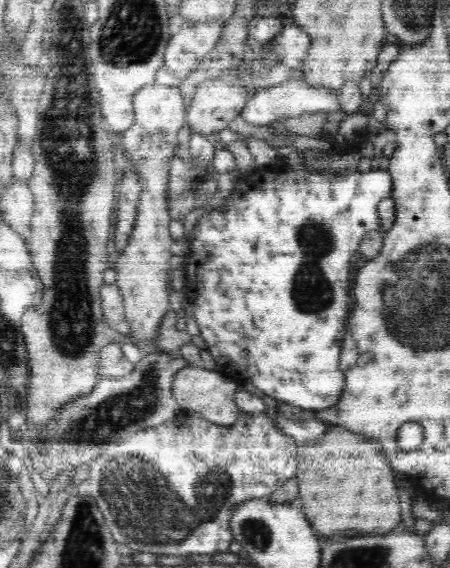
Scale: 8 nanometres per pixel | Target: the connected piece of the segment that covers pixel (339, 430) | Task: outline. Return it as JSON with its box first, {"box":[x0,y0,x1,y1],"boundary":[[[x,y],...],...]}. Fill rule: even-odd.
{"box":[295,425,401,538],"boundary":[[[330,425],[316,442],[304,442],[298,445],[298,464],[295,478],[302,500],[302,512],[320,538],[336,536],[346,530],[369,532],[388,532],[401,522],[399,493],[394,479],[397,473],[389,465],[381,442],[364,440],[354,432],[339,425]]]}

